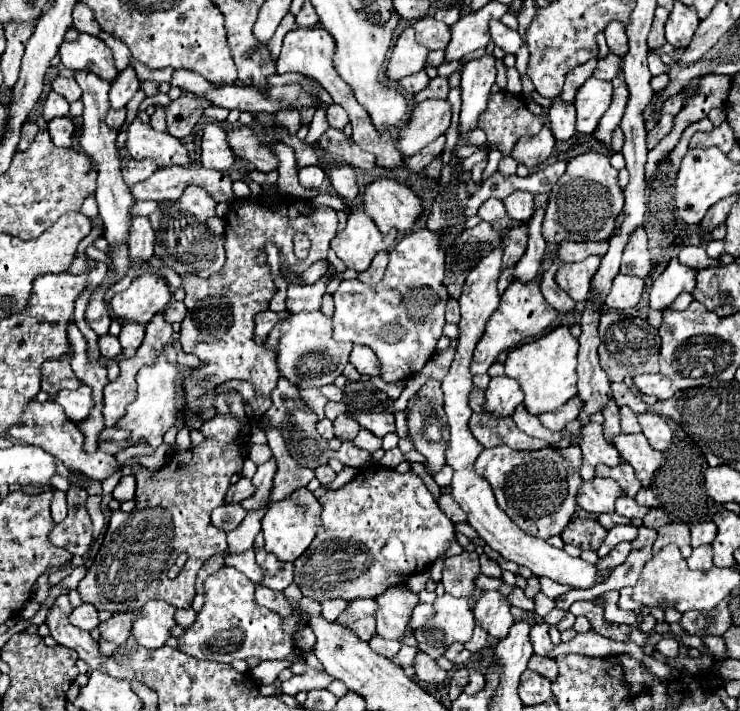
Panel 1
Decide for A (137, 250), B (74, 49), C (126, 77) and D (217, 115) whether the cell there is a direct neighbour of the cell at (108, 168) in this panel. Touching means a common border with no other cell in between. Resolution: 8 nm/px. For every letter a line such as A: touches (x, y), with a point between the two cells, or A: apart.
A: touches (129, 230)
B: touches (94, 73)
C: touches (108, 96)
D: apart

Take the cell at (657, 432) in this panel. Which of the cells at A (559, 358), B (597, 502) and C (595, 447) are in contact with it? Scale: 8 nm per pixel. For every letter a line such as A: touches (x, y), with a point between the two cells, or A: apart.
A: apart
B: apart
C: apart

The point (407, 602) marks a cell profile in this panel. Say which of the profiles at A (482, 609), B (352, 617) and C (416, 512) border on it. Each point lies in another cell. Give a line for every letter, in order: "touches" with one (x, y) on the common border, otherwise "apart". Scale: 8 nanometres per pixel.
A: apart
B: touches (375, 614)
C: touches (388, 587)

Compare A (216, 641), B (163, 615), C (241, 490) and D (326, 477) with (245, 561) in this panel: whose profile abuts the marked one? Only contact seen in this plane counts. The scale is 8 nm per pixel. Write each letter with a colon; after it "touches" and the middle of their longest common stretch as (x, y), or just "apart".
A: touches (242, 573)
B: apart
C: apart
D: apart

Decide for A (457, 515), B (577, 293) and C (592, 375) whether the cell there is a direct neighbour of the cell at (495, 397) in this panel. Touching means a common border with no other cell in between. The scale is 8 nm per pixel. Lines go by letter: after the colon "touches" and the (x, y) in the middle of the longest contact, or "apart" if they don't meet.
A: apart
B: apart
C: apart

